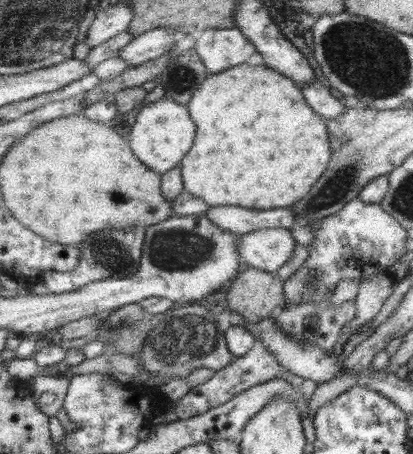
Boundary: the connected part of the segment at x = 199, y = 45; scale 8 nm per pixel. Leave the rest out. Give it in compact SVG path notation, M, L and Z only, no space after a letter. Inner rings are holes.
M237 26L208 29L197 34L194 50L202 57L210 74L244 64L256 56L257 51Z

